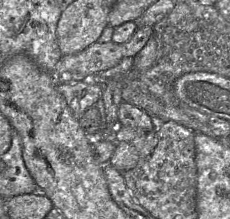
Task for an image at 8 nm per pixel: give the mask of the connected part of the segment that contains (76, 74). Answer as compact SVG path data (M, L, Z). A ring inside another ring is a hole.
M95 42L75 54L62 55L56 64L54 78L57 83L82 81L116 66L122 58L123 44Z

